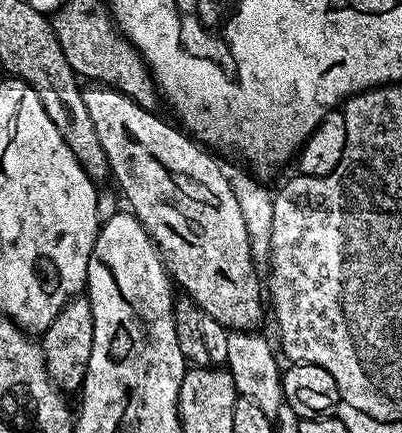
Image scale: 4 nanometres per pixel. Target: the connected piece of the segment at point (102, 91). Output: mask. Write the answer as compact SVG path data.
M101 83L87 84L82 94L92 127L96 127L96 136L100 138L100 147L104 147L113 180L118 180L117 188L125 204L126 201L130 204L127 205L129 212L138 218L158 248L158 255L173 284L185 296L191 297L205 316L216 319L227 330L257 330L262 321L264 285L258 282L258 273L254 270L256 262L250 250L248 229L244 215L240 215L240 203L236 203L227 170L222 170L210 154L213 152L199 144L191 134L177 124L169 125L164 118L157 117L159 114L155 110L140 107L140 103L128 95Z

